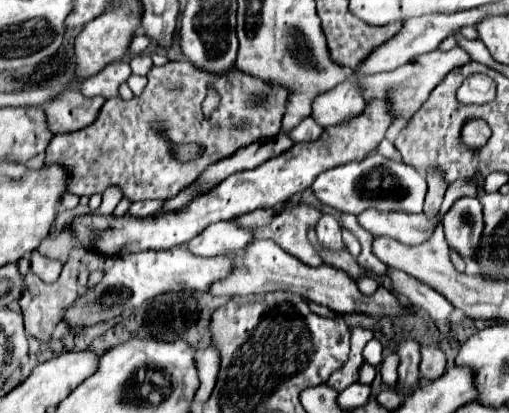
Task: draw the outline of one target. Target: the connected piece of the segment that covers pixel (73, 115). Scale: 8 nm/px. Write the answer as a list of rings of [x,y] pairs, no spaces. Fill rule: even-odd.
[[[67,90],[59,94],[49,106],[47,106],[47,122],[49,128],[59,132],[75,132],[95,122],[105,98],[85,98],[77,90]]]

